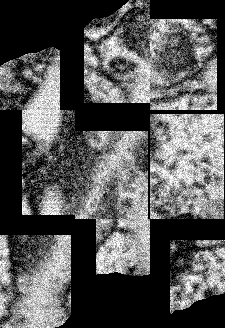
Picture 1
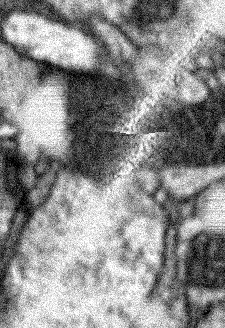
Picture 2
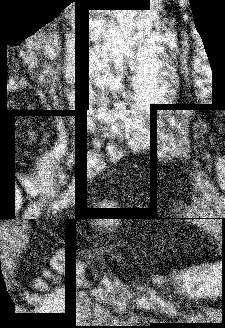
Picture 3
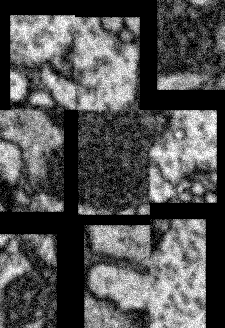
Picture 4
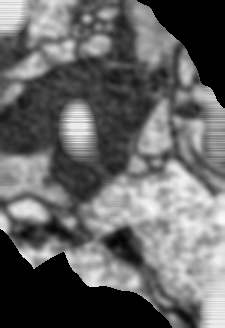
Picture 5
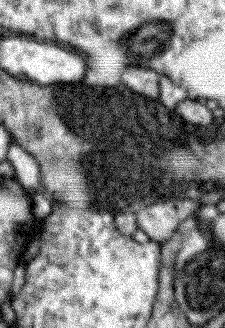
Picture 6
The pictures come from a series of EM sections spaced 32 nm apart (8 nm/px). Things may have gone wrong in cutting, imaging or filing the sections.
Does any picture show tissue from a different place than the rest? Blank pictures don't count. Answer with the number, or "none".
none

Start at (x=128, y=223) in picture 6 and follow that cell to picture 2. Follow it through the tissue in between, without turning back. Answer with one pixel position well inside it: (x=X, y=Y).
(x=149, y=179)

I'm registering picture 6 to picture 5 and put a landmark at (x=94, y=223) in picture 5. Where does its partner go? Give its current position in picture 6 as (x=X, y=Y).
(x=56, y=226)

